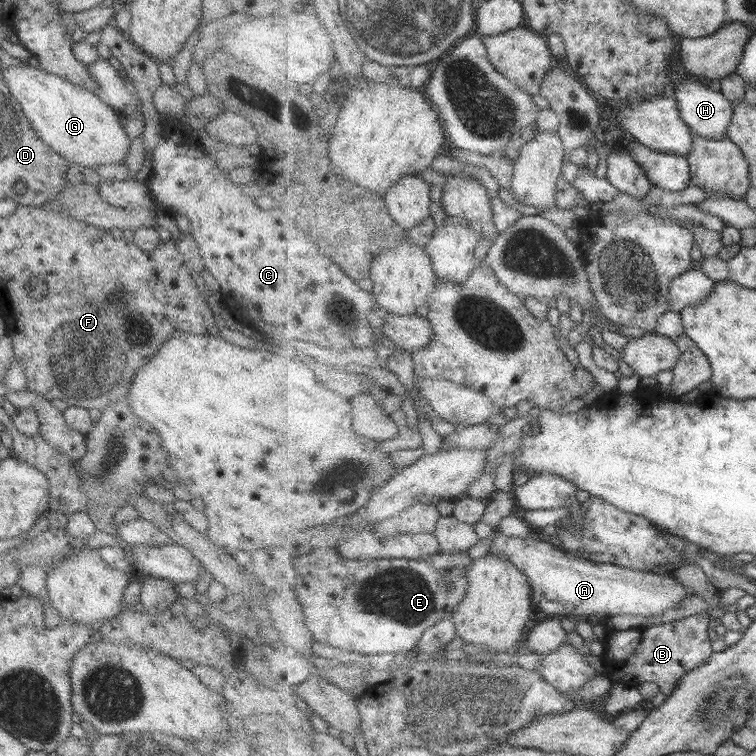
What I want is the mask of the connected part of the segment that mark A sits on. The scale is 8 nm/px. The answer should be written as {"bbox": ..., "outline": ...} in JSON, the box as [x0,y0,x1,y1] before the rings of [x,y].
{"bbox":[489,534,695,617],"outline":[[[498,534],[493,537],[489,553],[497,553],[516,564],[529,577],[535,608],[556,617],[600,612],[606,617],[617,614],[655,617],[680,607],[687,597],[695,596],[673,576],[585,560],[535,536],[523,539]]]}

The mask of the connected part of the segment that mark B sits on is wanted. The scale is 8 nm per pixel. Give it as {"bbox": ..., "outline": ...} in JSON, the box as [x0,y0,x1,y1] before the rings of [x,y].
{"bbox":[602,611,714,697],"outline":[[[707,611],[691,616],[687,621],[670,622],[657,627],[637,626],[626,630],[608,629],[604,653],[602,655],[605,673],[613,676],[613,682],[620,682],[624,686],[637,688],[643,682],[654,682],[667,697],[671,696],[684,676],[692,670],[701,668],[714,655],[711,638],[709,638],[709,614]]]}

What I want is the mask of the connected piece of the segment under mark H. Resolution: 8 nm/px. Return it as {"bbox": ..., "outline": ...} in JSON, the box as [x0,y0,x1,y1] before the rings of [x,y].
{"bbox":[676,79,735,139],"outline":[[[685,79],[676,87],[677,109],[693,133],[710,139],[727,137],[735,106],[722,91],[712,90],[697,80]]]}

